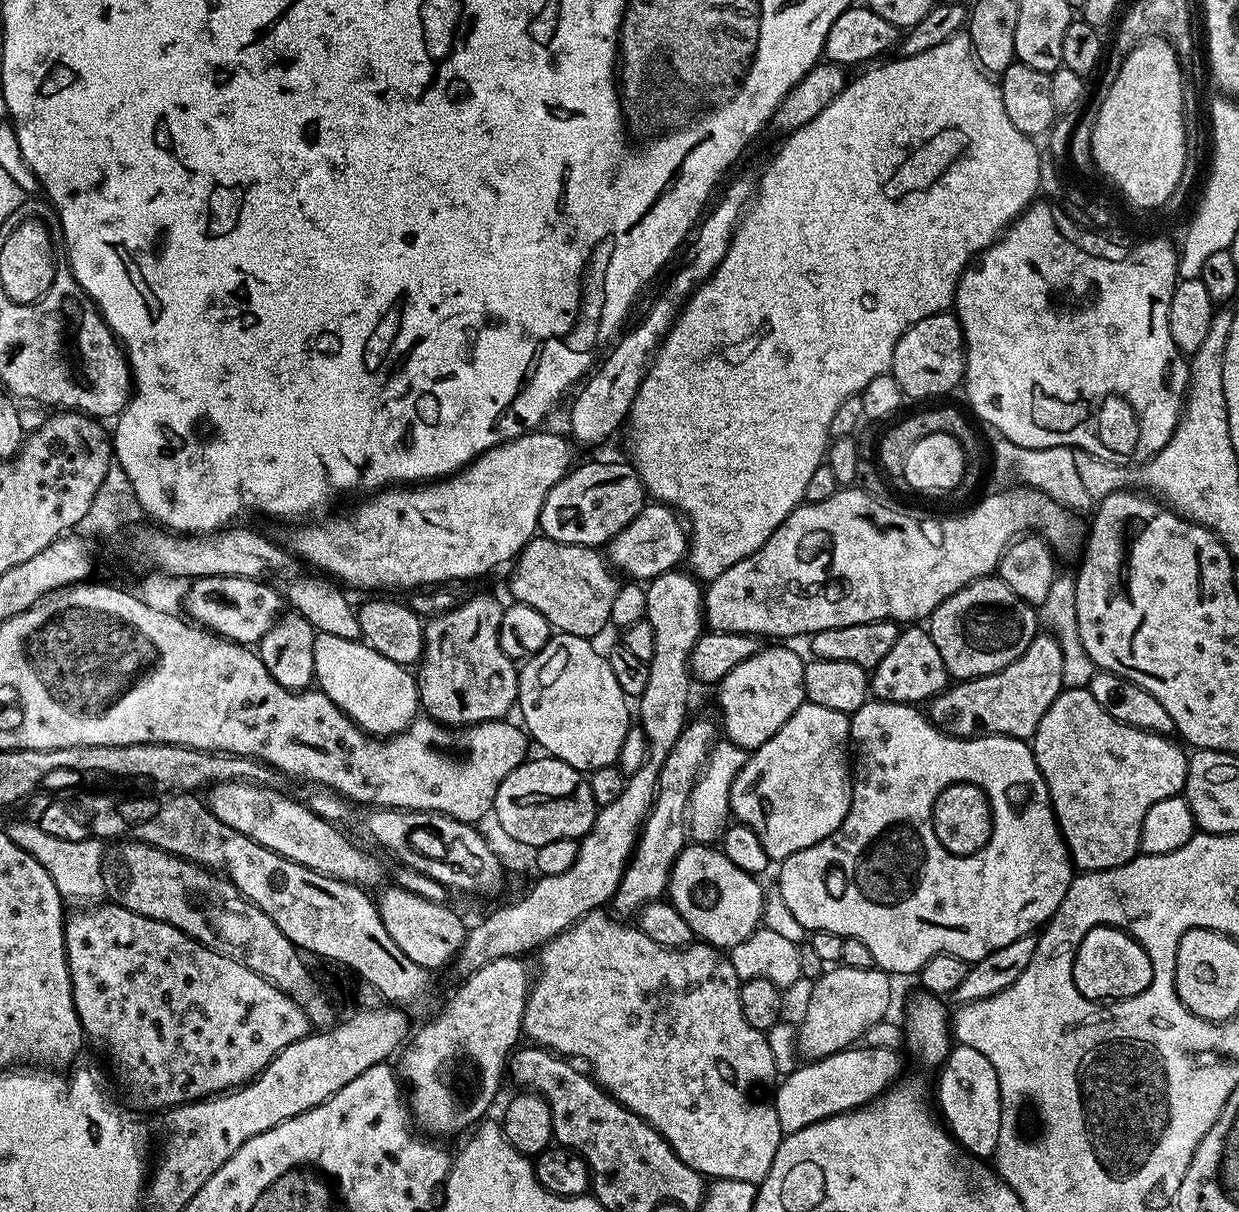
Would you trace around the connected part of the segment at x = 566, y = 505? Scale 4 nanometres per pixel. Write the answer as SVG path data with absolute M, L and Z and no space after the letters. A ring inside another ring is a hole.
M584 464L569 471L550 494L546 494L540 511L539 531L547 539L563 544L581 544L587 548L607 545L646 507L646 493L640 477L624 464Z

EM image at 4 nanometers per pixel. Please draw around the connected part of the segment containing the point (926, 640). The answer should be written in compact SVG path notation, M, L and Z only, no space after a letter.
M920 626L905 627L890 648L890 654L886 654L886 658L882 658L882 662L870 672L871 695L895 704L923 705L939 696L949 684L950 677L942 656L938 654L938 646L934 646L931 634Z

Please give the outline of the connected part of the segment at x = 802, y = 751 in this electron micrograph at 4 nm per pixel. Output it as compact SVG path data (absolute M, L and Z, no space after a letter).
M803 703L799 710L761 748L747 757L745 766L733 778L731 815L749 828L762 842L769 861L785 860L798 850L806 850L822 842L846 818L852 805L853 773L850 771L849 713L826 710L826 706Z

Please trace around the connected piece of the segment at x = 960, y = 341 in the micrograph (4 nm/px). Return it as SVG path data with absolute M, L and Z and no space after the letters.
M951 311L927 316L922 322L908 328L894 346L891 376L909 401L928 400L931 396L944 396L961 387L964 379L964 331Z

